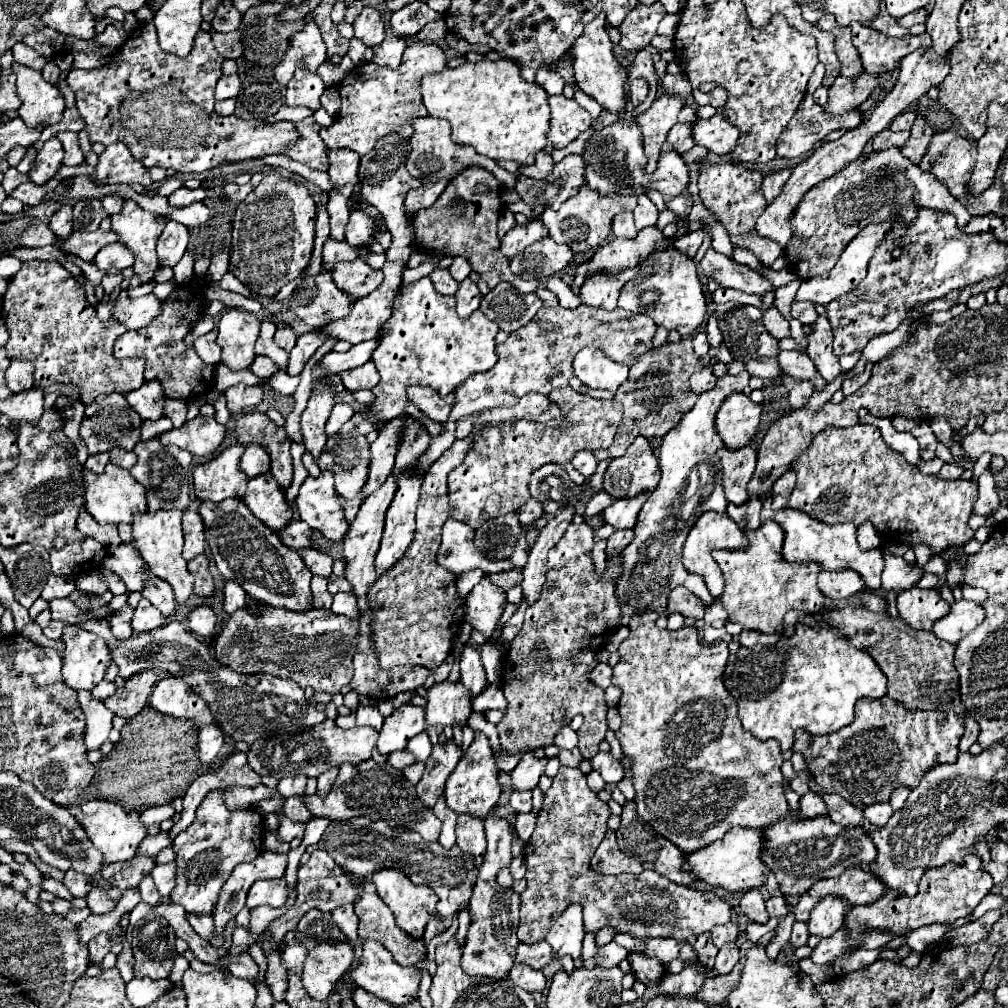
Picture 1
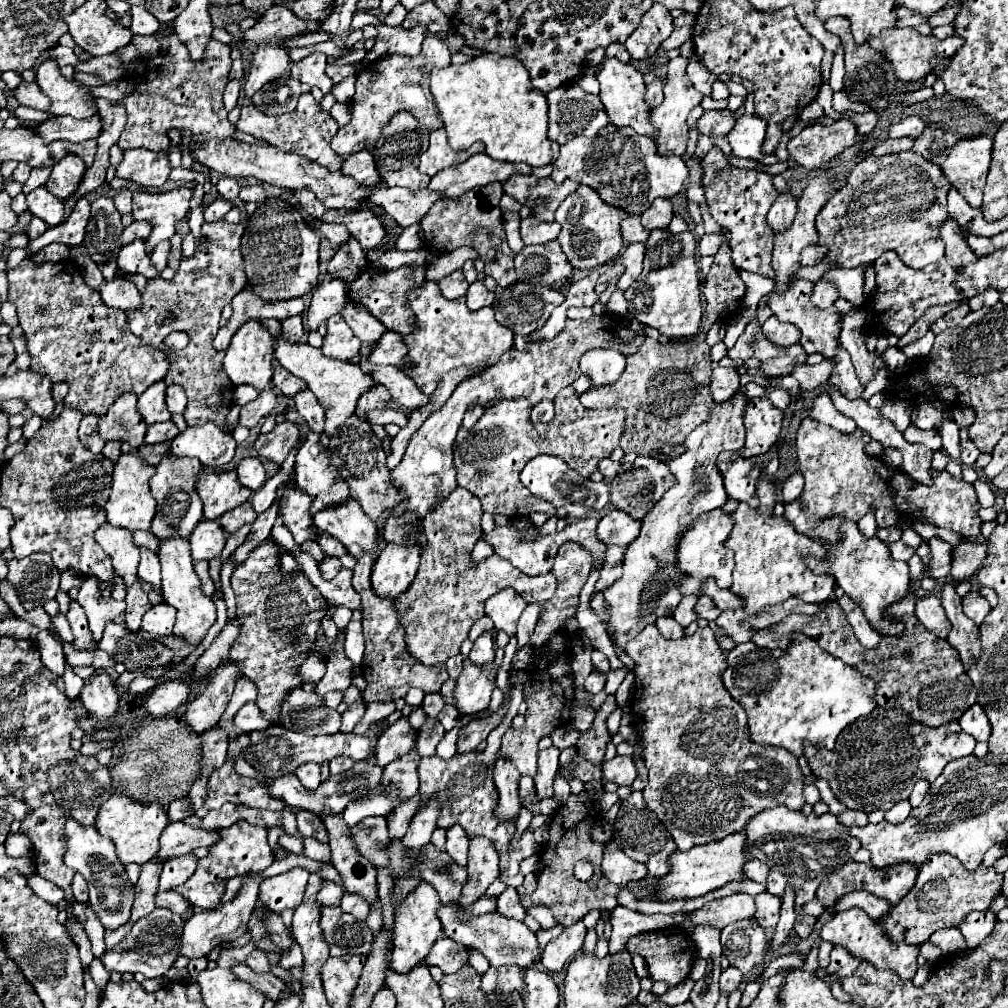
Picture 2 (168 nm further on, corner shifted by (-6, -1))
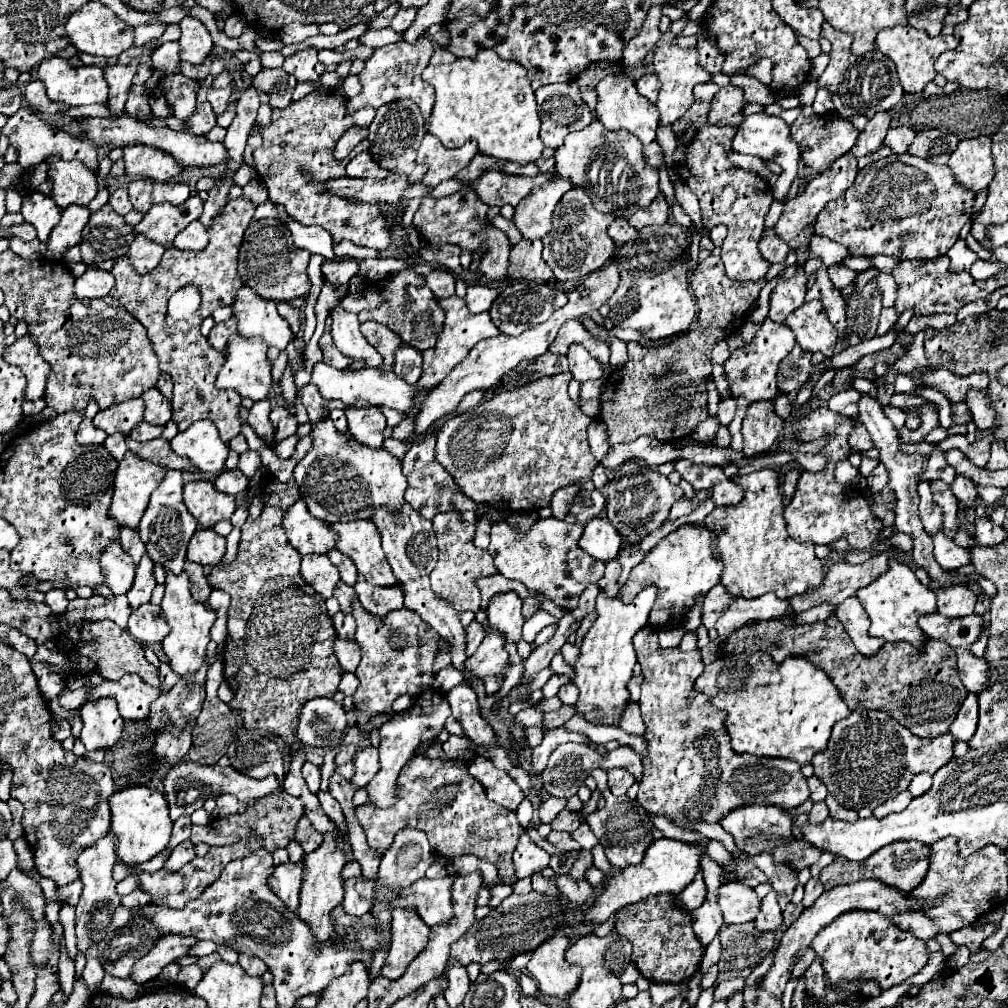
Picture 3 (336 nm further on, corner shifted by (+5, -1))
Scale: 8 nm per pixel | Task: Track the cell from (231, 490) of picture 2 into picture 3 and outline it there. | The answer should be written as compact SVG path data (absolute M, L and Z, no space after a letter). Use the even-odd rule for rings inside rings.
M194 481L184 487L184 505L196 517L200 527L210 529L236 511L236 499L214 489L210 481Z

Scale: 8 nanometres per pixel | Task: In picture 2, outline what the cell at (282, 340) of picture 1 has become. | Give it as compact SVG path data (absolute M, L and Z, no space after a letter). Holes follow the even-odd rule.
M295 315L295 317L289 317L281 323L281 329L283 329L283 337L287 341L293 341L297 343L303 335L303 325L301 325L301 315Z

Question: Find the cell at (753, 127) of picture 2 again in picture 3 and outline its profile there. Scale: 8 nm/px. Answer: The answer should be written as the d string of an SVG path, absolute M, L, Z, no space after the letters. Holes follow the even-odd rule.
M768 113L748 115L748 117L744 119L744 123L738 127L738 133L736 133L734 141L732 141L732 147L734 147L734 151L738 151L738 153L754 155L754 157L760 157L762 161L774 161L774 163L778 163L783 171L772 188L773 198L775 200L781 200L787 195L792 185L792 179L794 179L796 173L798 173L800 147L798 147L798 143L792 139L790 125L788 125L784 119L774 117L774 115L768 115Z

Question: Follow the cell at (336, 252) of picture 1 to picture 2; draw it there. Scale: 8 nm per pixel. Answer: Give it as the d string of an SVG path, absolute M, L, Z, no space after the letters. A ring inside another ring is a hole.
M329 273L323 277L321 285L315 287L311 295L311 303L307 309L307 325L309 325L309 345L321 347L321 335L319 325L327 321L329 317L337 315L341 305L345 305L349 297L345 297L343 281L331 277Z

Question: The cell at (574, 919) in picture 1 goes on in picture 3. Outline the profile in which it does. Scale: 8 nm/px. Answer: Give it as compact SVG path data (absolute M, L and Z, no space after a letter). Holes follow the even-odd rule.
M554 935L550 937L550 941L544 941L542 947L532 953L532 959L528 961L526 969L528 975L538 981L540 993L568 999L570 993L578 987L580 967L570 965L564 959L568 945L570 937Z

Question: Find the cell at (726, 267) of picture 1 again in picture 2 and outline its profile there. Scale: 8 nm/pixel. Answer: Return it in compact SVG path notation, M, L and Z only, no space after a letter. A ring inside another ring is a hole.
M791 281L787 291L785 293L777 293L777 291L771 291L767 297L767 305L771 307L771 311L777 315L779 321L785 321L785 323L793 323L801 329L803 337L801 337L801 345L807 353L821 353L823 357L831 357L833 355L833 349L839 345L839 327L837 327L837 321L839 321L839 313L837 309L825 309L825 311L819 311L817 307L811 305L809 301L809 293L811 293L811 287L813 283L811 281Z

